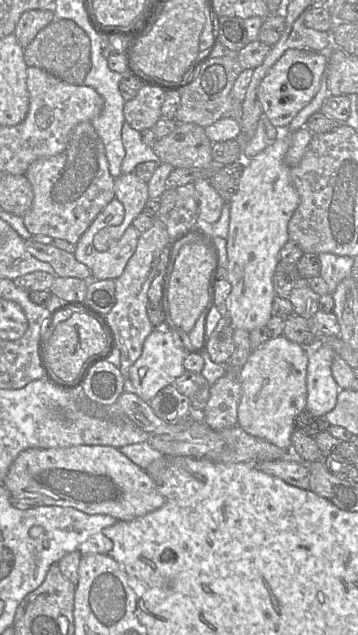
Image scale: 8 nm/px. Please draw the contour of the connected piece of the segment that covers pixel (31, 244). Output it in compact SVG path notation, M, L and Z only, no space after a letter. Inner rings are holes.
M29 239L25 241L27 251L36 259L47 262L57 277L73 277L91 281L91 270L76 260L75 256L51 244L43 244Z

